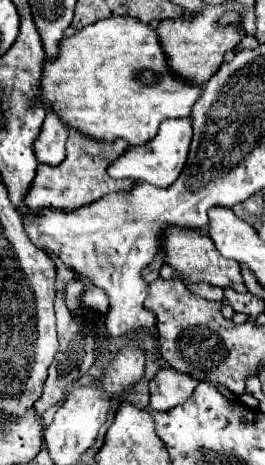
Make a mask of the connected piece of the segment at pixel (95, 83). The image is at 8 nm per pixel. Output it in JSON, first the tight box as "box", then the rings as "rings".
{"box":[40,16,200,146],"rings":[[[110,16],[78,30],[74,36],[64,36],[60,40],[58,54],[44,62],[40,78],[40,100],[48,104],[58,118],[62,118],[66,128],[102,142],[124,138],[132,146],[150,142],[156,136],[162,120],[190,116],[198,96],[200,86],[170,76],[156,32],[130,16]]]}

